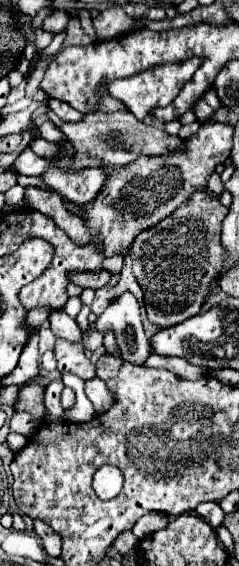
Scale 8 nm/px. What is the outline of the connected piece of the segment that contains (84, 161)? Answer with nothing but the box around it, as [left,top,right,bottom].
[51,110,187,172]

